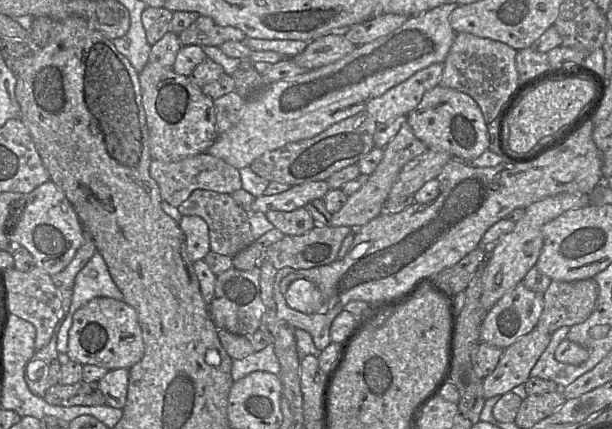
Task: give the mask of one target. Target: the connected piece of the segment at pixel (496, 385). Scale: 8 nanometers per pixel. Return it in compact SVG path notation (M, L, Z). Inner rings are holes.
M535 328L504 352L494 371L483 379L485 399L504 395L525 384L530 372L551 341L552 334Z

